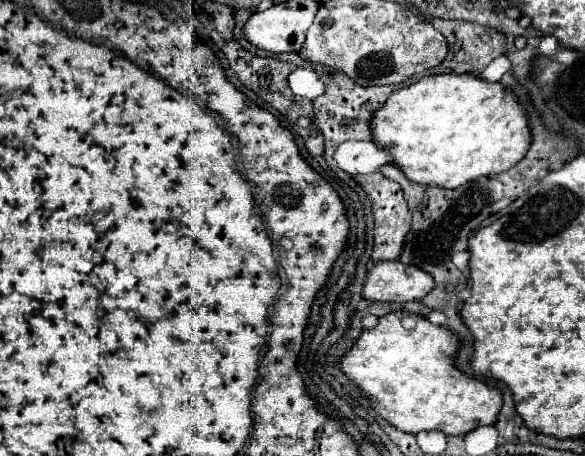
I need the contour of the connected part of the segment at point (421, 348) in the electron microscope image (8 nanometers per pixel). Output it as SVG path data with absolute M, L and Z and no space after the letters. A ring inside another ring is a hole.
M392 312L378 320L376 328L364 330L352 350L344 356L340 368L342 372L360 388L360 392L372 402L374 410L386 418L394 428L410 434L422 430L440 430L448 436L464 436L470 430L496 424L498 412L502 408L502 392L478 378L472 378L456 368L454 356L460 348L458 334L444 326L432 324L428 318L412 312Z

